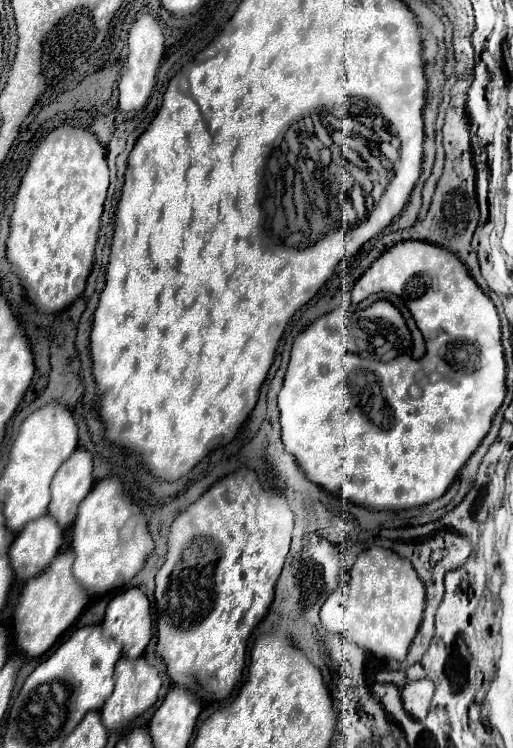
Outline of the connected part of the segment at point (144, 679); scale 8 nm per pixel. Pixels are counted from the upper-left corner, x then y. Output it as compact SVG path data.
M122 657L114 669L114 681L116 681L114 693L110 695L110 699L104 703L104 707L100 711L102 723L108 731L120 731L126 725L130 725L138 715L148 711L158 701L158 691L162 685L158 669L154 665L150 665L144 657L140 657L140 659Z

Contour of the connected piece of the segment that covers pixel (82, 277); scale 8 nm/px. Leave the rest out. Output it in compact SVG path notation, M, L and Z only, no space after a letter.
M64 125L54 129L34 151L16 191L6 257L40 313L58 313L84 291L94 261L106 189L106 149L90 131Z

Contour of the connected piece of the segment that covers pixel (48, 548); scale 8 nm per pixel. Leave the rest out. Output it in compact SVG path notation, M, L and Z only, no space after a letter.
M50 515L30 521L10 547L10 563L18 581L26 581L42 573L58 555L62 545L62 529Z

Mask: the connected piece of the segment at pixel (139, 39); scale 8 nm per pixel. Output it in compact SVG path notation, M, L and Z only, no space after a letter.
M144 13L136 19L136 23L130 29L128 35L128 61L126 61L126 71L120 77L118 91L120 91L120 101L118 107L120 111L136 111L146 105L150 99L150 93L156 85L156 71L160 67L160 59L164 55L164 35L160 29L160 23L154 15Z

